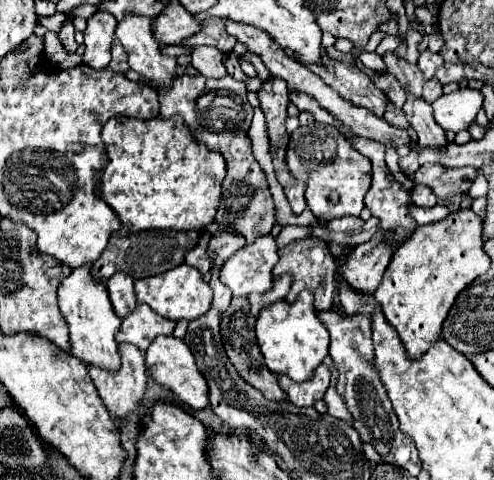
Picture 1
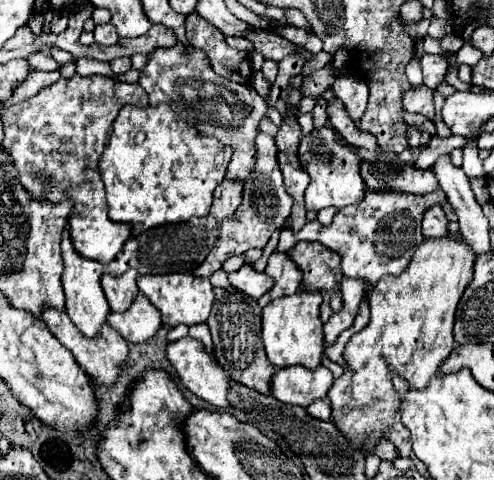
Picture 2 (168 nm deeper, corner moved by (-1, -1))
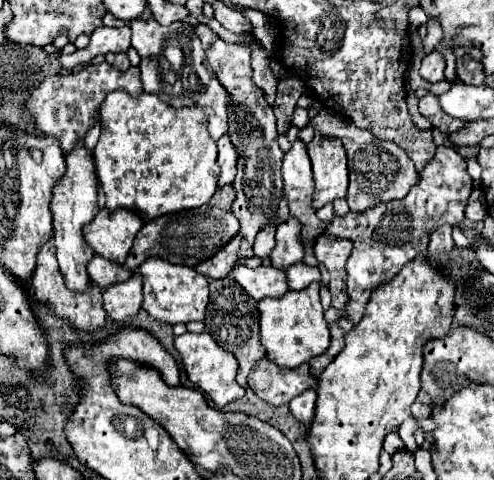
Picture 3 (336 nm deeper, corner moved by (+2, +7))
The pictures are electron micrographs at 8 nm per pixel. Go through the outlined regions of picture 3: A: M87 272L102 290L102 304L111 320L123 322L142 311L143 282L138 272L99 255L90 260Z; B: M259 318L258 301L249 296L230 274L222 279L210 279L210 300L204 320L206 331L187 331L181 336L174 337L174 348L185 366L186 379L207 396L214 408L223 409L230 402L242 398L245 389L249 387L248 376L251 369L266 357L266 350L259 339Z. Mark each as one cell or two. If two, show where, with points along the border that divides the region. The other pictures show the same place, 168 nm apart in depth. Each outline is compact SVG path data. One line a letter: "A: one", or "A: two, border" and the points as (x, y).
A: two, border (133, 271), (125, 281), (112, 283), (102, 291)
B: two, border (206, 330), (236, 359), (237, 373), (235, 380), (244, 389)

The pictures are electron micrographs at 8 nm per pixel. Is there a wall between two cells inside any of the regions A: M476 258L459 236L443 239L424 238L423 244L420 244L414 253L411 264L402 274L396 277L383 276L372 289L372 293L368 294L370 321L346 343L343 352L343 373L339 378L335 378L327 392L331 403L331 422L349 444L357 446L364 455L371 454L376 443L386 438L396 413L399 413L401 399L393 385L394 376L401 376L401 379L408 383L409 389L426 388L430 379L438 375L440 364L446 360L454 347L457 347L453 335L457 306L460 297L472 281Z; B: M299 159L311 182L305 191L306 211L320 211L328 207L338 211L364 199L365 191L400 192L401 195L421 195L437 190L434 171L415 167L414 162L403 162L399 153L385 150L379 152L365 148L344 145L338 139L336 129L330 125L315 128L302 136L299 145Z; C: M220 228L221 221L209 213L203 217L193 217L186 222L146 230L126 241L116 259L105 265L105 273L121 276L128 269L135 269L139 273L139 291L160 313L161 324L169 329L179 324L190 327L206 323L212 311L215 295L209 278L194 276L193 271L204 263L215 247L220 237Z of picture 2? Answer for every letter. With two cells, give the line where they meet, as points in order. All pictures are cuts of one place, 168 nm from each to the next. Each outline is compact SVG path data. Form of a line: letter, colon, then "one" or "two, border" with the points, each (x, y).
A: one
B: two, border (354, 148), (354, 153), (359, 160), (359, 175), (365, 190)
C: two, border (192, 273), (168, 272), (139, 275)

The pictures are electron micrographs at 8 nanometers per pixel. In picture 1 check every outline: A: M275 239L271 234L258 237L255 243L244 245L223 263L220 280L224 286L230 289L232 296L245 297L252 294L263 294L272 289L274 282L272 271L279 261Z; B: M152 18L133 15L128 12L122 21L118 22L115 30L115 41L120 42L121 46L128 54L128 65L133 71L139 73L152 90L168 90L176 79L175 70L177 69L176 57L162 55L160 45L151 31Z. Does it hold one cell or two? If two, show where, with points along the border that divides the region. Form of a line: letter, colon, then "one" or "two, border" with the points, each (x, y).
A: one
B: one

